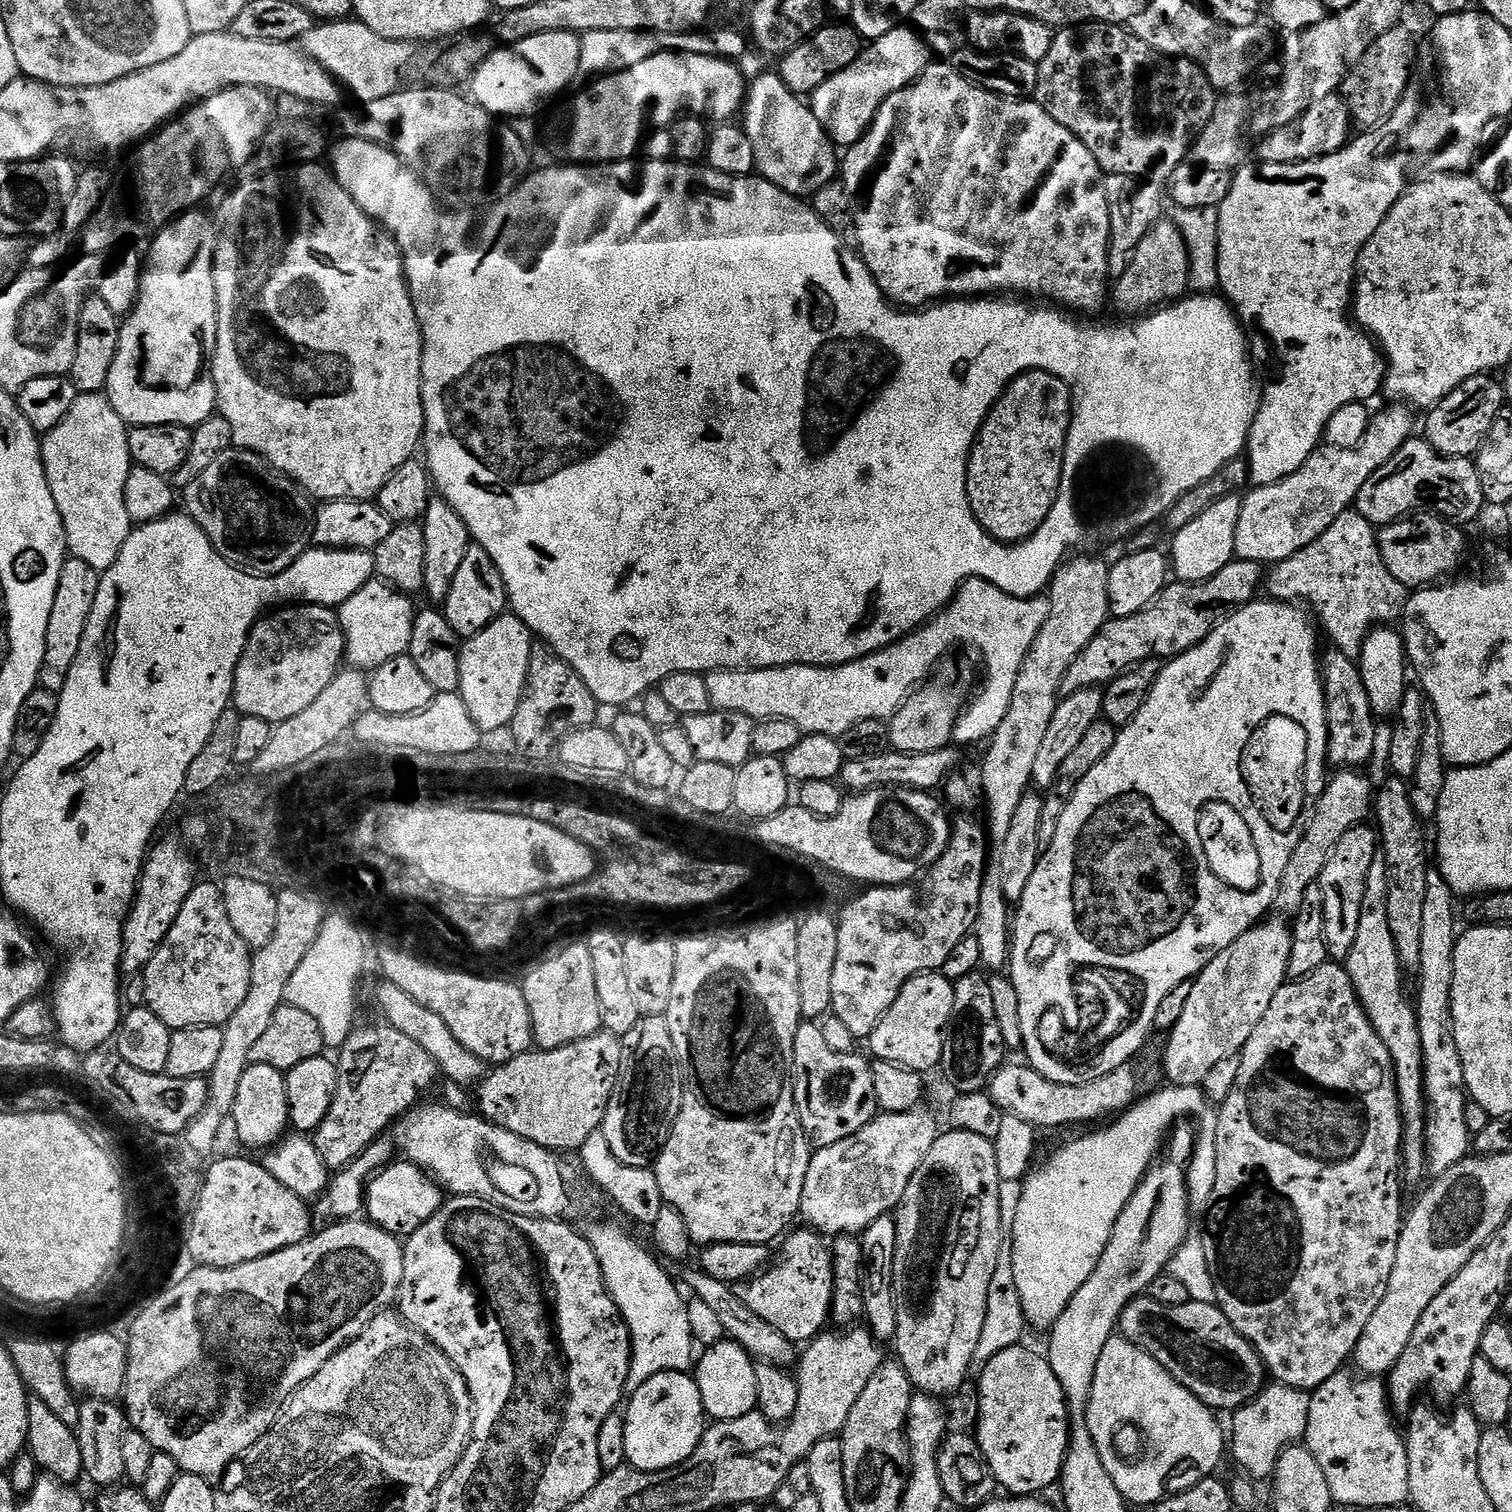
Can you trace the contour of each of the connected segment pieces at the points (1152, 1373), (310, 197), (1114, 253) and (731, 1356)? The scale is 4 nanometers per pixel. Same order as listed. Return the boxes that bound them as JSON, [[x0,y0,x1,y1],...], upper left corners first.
[[1088,1334,1226,1506],[212,162,424,502],[1104,176,1166,278],[694,1338,757,1421]]

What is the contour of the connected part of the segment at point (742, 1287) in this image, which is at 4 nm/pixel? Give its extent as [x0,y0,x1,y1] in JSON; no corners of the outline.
[736,1226,832,1342]

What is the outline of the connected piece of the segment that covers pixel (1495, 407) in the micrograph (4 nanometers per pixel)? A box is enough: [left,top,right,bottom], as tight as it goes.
[1422,374,1505,457]

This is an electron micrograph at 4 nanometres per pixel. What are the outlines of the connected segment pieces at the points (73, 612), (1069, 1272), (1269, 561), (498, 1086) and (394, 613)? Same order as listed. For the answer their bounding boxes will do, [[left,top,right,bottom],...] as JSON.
[[39,558,102,693],[1010,1087,1218,1330],[1234,402,1418,566],[475,1030,623,1153],[338,578,418,670]]

